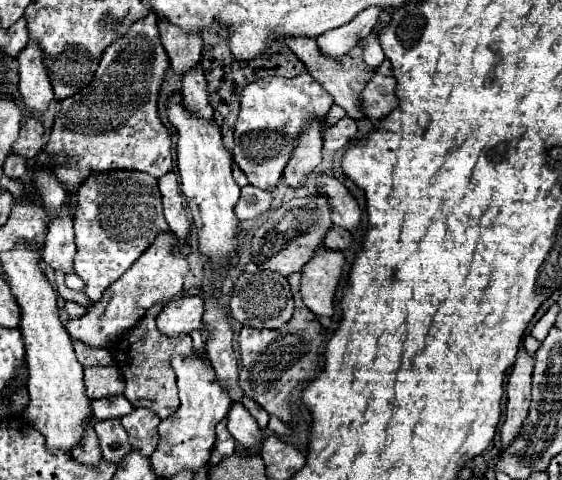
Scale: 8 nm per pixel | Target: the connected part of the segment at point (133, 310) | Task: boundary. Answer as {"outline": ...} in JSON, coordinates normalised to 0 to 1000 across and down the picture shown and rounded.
{"outline":[[[288,483],[274,500],[274,508],[235,550],[235,558],[189,604],[181,629],[167,633],[146,663],[117,667],[114,679],[128,708],[146,708],[157,721],[189,725],[196,721],[196,713],[206,713],[224,688],[231,688],[231,679],[238,679],[270,633],[320,621],[327,575],[338,558],[331,538],[317,538],[313,529],[306,529],[306,508],[313,500],[317,496],[306,483]]]}

